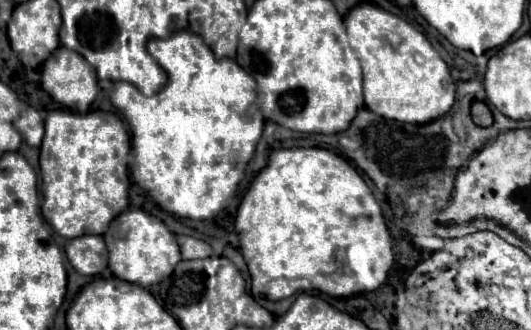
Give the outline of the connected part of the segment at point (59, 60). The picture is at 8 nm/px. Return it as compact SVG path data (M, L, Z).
M58 47L44 63L44 71L42 71L42 87L46 93L52 95L54 101L58 101L60 105L68 107L74 113L86 113L90 103L96 99L98 95L98 77L94 67L76 51L66 49L66 47Z

